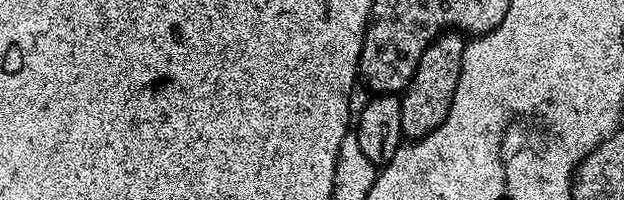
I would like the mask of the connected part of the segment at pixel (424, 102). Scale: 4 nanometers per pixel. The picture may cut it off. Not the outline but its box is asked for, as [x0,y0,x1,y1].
[400,30,465,138]

